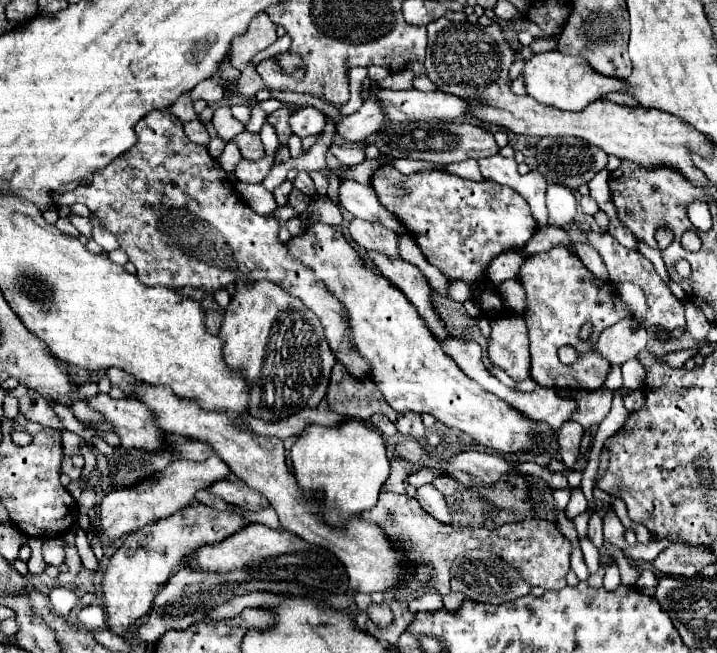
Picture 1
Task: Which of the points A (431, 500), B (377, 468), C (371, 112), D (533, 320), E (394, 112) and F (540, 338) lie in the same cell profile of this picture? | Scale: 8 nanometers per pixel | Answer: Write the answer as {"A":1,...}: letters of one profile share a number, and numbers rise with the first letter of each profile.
{"A":1,"B":2,"C":3,"D":4,"E":5,"F":4}

